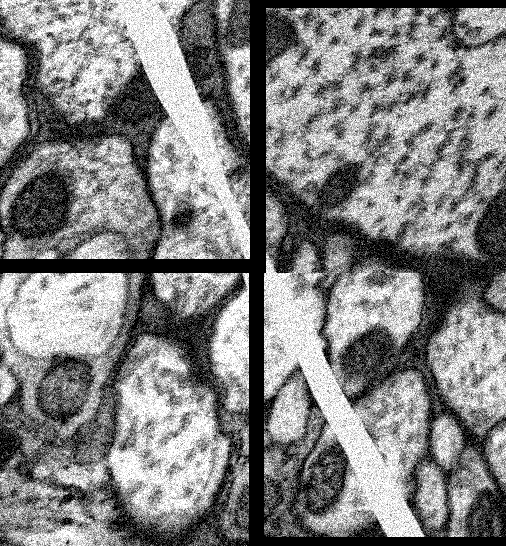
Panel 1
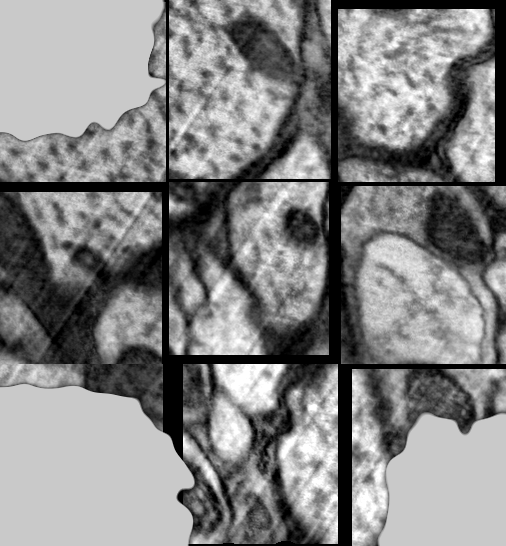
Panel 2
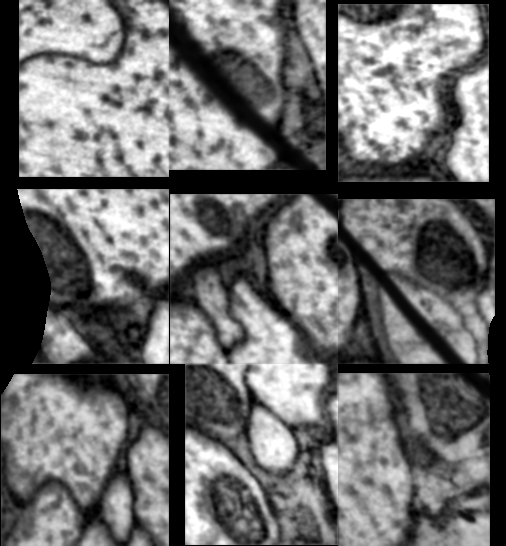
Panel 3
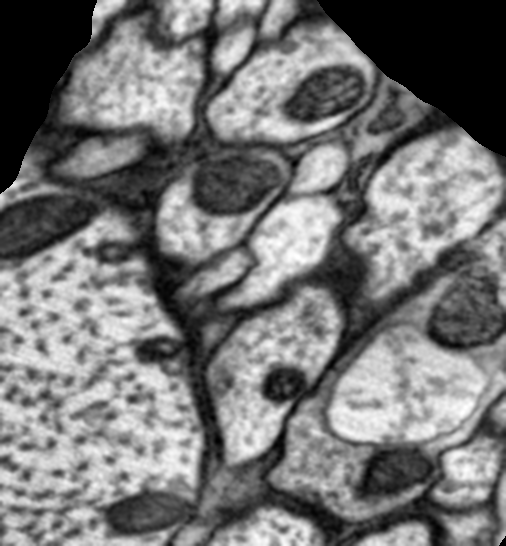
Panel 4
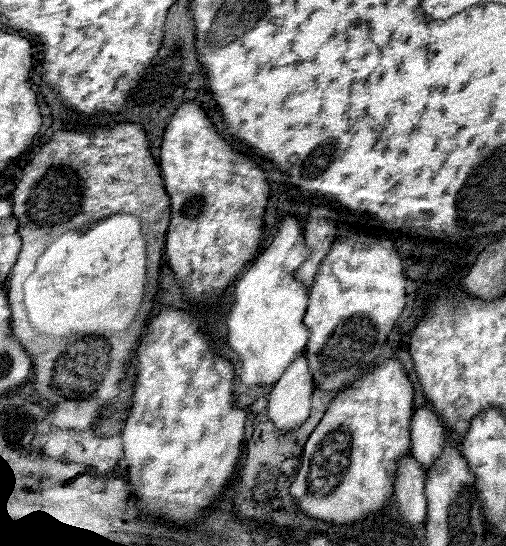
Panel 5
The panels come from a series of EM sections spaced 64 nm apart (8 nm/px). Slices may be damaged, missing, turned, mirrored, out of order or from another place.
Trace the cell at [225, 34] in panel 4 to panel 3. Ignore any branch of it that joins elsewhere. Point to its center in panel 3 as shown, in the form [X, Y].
[116, 507]

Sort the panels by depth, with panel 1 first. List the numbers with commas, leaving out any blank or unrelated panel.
1, 5, 3, 2, 4

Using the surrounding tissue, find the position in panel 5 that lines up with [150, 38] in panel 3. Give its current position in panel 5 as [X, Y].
[398, 7]

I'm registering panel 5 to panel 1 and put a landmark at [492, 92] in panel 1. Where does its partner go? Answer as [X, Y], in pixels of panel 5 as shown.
[463, 63]

